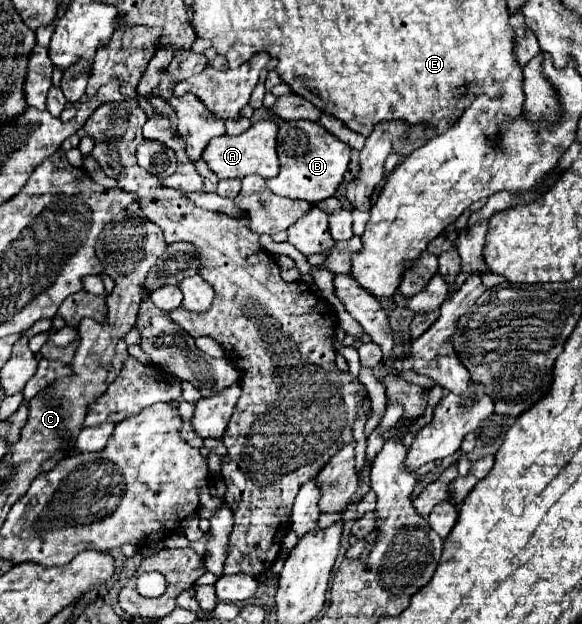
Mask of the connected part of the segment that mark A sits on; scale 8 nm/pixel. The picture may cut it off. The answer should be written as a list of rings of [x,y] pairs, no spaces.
[[[261,120],[253,124],[247,132],[239,136],[219,136],[213,138],[207,148],[203,150],[203,160],[215,172],[219,180],[229,178],[245,178],[247,174],[259,174],[265,180],[273,178],[279,172],[279,158],[277,158],[277,124],[273,120]]]

